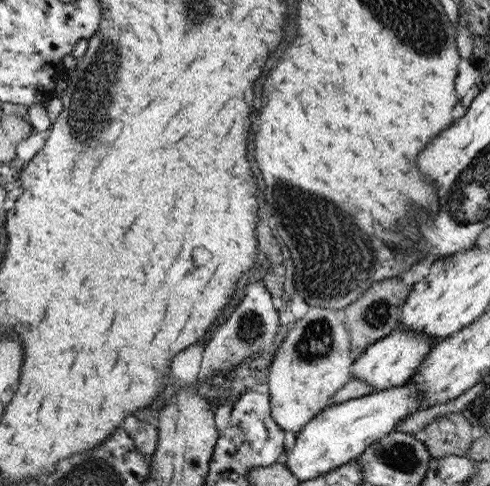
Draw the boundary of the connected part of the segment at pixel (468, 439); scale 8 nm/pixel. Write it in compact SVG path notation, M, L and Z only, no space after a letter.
M447 413L427 423L421 438L432 459L464 456L474 442L472 429L463 415Z

